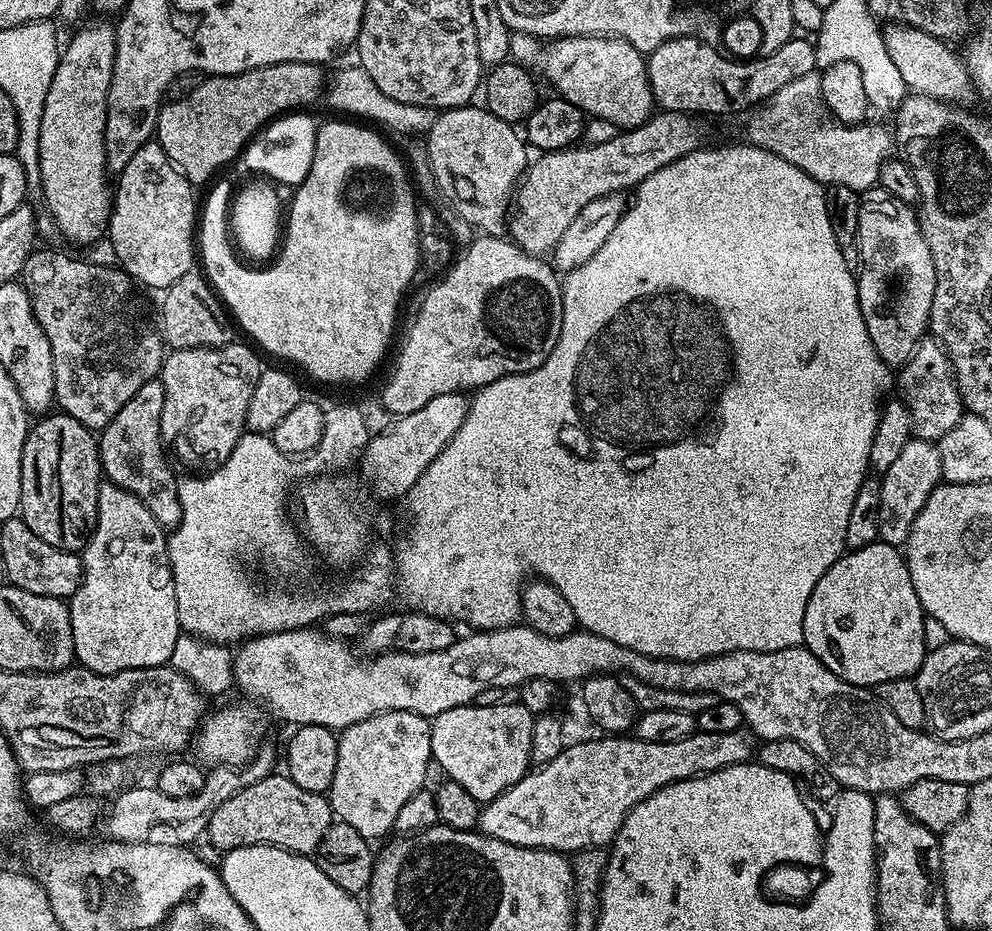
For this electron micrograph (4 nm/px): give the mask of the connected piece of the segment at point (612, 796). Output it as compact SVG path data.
M747 727L730 730L730 734L706 734L697 730L692 735L682 738L678 742L646 742L645 740L638 740L630 734L604 734L599 738L601 740L588 740L585 744L569 743L562 750L562 754L558 754L558 758L554 758L554 762L539 765L535 770L528 770L502 794L498 794L493 800L487 801L479 809L479 831L490 838L498 838L498 842L510 842L514 846L522 846L523 848L548 848L552 852L565 854L575 854L583 848L603 848L611 845L612 839L618 834L618 830L622 826L622 822L629 810L638 802L650 798L650 794L662 790L662 786L673 784L679 780L689 780L691 776L702 776L706 772L717 772L719 768L725 768L728 764L747 764L753 759L754 753L758 748L757 741Z

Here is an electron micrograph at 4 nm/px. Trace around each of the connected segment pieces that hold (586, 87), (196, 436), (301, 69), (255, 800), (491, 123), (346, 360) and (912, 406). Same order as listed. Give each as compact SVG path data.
M562 36L543 49L544 76L553 84L555 95L574 102L589 117L610 122L618 130L647 124L654 101L645 53L623 38L607 36Z
M233 342L221 348L177 348L164 357L158 377L164 388L160 436L167 451L173 457L176 455L188 467L185 469L193 473L212 472L224 465L246 431L246 410L250 410L250 394L254 394L254 386L258 386L262 363L256 357L257 349L244 344Z
M282 62L255 68L233 76L208 76L196 90L191 91L181 100L169 99L163 105L156 119L155 143L166 150L166 154L182 175L193 186L207 185L217 175L219 168L224 168L232 159L241 155L242 149L267 125L277 117L293 110L303 109L303 104L321 99L326 88L325 69L318 64L306 62Z
M270 774L226 798L222 806L214 810L214 814L208 823L206 833L207 843L216 848L220 853L226 853L242 846L254 846L255 844L273 844L279 848L285 848L296 852L300 856L315 853L323 842L324 835L333 826L334 817L332 805L328 803L327 795L310 790L302 790L302 786L295 784L286 774Z
M476 107L449 108L437 115L436 121L426 133L428 161L437 189L441 193L444 191L452 199L449 201L456 213L466 218L466 222L470 222L473 229L490 236L498 236L505 231L510 205L514 199L514 189L519 185L530 163L529 149L521 133L513 125L498 118L488 111L487 107Z
M344 118L332 119L336 120L330 121L329 124L321 123L316 129L313 165L310 166L310 172L306 174L305 180L295 189L294 194L296 194L296 197L292 200L292 209L289 212L287 209L286 212L286 231L282 236L282 247L275 259L267 266L250 266L254 268L247 268L246 265L240 264L241 257L237 255L230 243L229 213L234 188L231 188L226 181L220 179L217 179L207 189L207 191L209 190L208 197L205 200L203 197L202 207L198 212L198 256L200 252L200 260L204 263L202 271L205 277L210 281L216 295L226 305L229 313L234 317L235 323L239 327L240 324L244 327L244 332L249 336L249 338L247 337L249 341L257 340L257 342L252 342L259 345L261 349L264 347L270 355L297 364L302 371L309 372L314 379L321 380L324 384L360 384L383 362L384 355L388 352L388 343L392 340L392 331L396 328L396 311L400 308L400 299L403 298L404 291L411 286L412 279L418 276L420 266L420 221L418 211L416 212L417 193L414 191L410 173L401 153L393 145L392 149L378 133L371 132L371 130L376 130L365 126L363 123L349 122Z
M935 338L920 341L912 357L902 365L900 372L899 399L910 410L912 434L918 440L938 442L954 426L958 426L960 417L965 415L964 399L960 397L960 388L952 370L952 362L943 344Z

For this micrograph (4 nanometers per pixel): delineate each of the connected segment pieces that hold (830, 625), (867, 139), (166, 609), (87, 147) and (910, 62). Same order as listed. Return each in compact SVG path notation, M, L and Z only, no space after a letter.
M877 542L870 546L845 551L814 586L810 602L806 602L803 647L809 648L838 678L871 689L887 680L903 676L915 677L926 655L924 621L926 613L918 602L914 582L910 578L907 559L895 544Z
M819 71L802 74L802 78L794 78L794 82L782 86L782 90L778 90L770 99L759 105L758 110L747 117L749 118L748 125L744 128L745 134L748 135L745 136L747 143L754 148L765 148L778 154L778 158L798 166L798 170L810 174L810 178L817 180L821 186L830 184L850 186L850 190L863 194L869 188L877 187L882 166L885 160L893 155L893 133L889 129L887 132L880 124L868 124L869 122L841 124L828 118L819 120L816 116L825 115L826 112L821 101L820 78Z
M101 483L96 501L98 502L96 525L92 528L88 543L82 549L84 577L80 579L78 590L70 597L70 603L68 604L72 629L74 630L76 660L91 672L97 672L103 676L112 676L115 672L130 670L131 668L158 668L167 665L174 654L174 642L178 642L182 633L178 622L178 606L174 603L174 578L172 577L172 567L168 561L168 536L165 529L160 527L160 523L154 518L154 514L150 514L150 510L146 510L146 506L138 497L122 490L117 484Z
M96 18L100 20L92 20L89 19L87 23L83 26L77 27L75 29L76 32L72 36L72 41L65 43L63 45L61 54L60 54L60 61L58 62L58 66L54 70L54 82L50 82L50 94L46 94L46 110L42 110L42 126L40 127L40 137L38 138L38 158L40 159L40 192L42 193L42 197L44 196L44 200L48 203L48 208L46 208L47 215L51 216L52 221L56 224L57 233L61 237L65 236L66 239L69 240L72 244L92 244L95 242L96 239L103 237L108 230L108 215L112 212L112 198L114 195L113 189L110 187L110 180L108 184L108 179L110 179L110 173L108 171L108 163L106 162L106 146L104 145L104 135L106 134L106 122L108 121L108 91L110 90L110 78L112 77L112 71L114 70L114 58L116 57L116 29L110 23L107 24L107 19L104 18Z
M892 22L883 29L883 38L890 59L902 74L905 89L920 96L929 96L945 102L964 102L974 96L972 79L968 73L967 63L949 46L936 36L926 34L909 24Z

